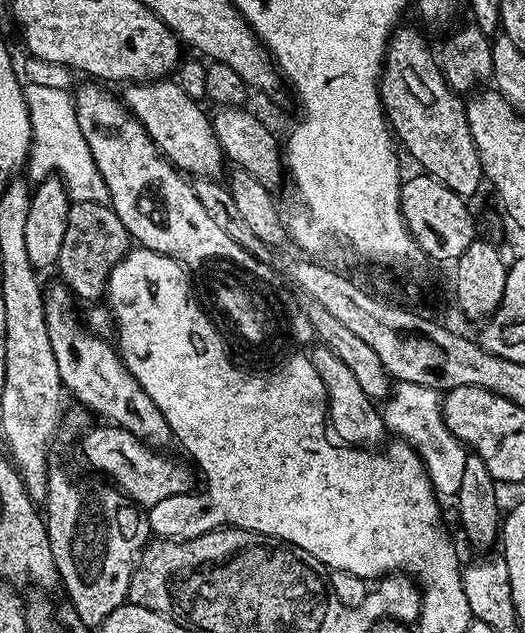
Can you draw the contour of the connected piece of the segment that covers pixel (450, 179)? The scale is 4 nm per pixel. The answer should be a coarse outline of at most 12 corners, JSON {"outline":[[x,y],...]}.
{"outline":[[419,30],[389,38],[381,106],[400,148],[473,199],[466,102]]}

